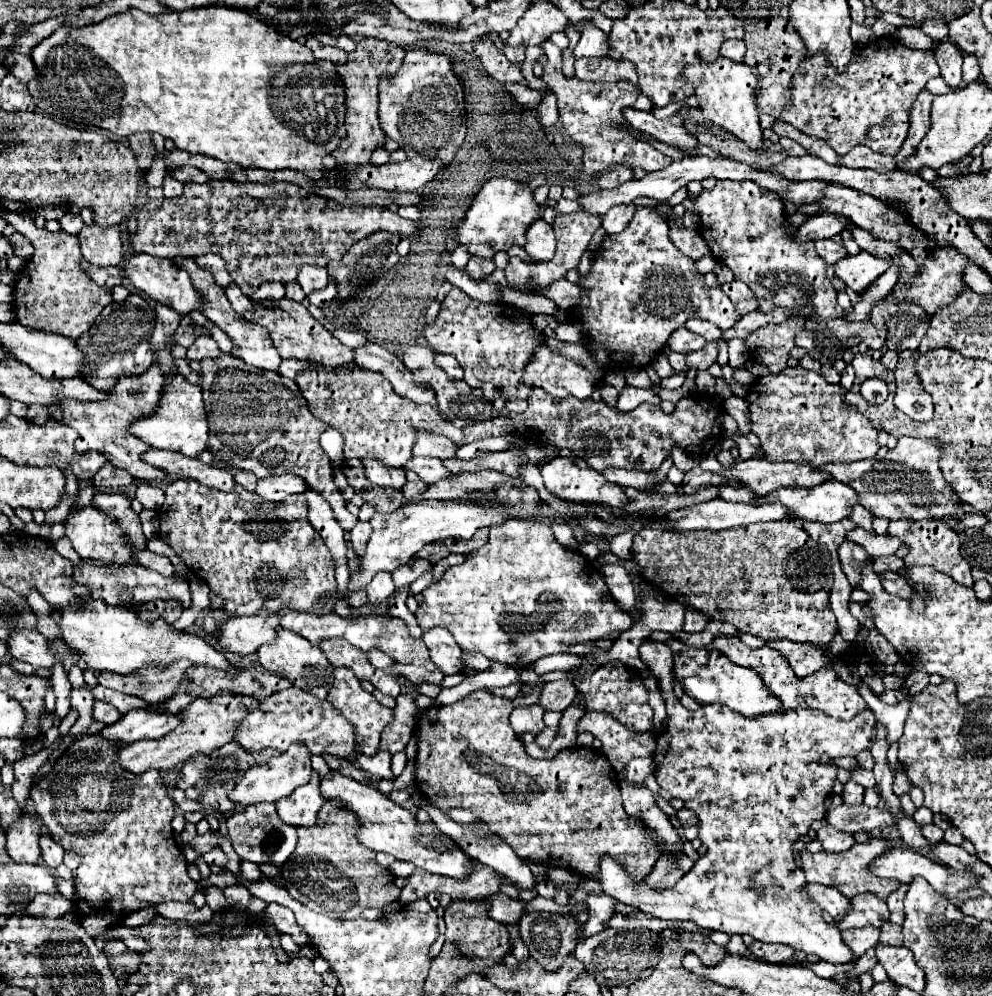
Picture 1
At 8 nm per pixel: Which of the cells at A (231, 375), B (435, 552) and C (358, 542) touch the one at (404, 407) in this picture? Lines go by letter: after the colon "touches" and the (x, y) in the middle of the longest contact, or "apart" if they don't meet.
A: touches (307, 404)
B: apart
C: apart

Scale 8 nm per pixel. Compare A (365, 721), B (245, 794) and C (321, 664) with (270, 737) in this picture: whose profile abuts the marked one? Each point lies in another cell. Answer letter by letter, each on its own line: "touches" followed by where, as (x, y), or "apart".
A: touches (344, 717)
B: touches (299, 744)
C: touches (309, 693)

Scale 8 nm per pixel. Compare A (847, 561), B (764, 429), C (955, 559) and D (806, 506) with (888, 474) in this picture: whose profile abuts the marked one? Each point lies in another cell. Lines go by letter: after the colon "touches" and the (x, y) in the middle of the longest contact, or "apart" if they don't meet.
A: apart
B: touches (846, 462)
C: touches (915, 519)
D: touches (848, 485)

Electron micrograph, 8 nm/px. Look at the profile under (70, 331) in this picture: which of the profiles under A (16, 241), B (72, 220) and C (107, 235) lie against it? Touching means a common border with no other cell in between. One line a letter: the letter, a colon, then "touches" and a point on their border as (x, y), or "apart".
A: touches (28, 241)
B: touches (68, 232)
C: touches (79, 246)

